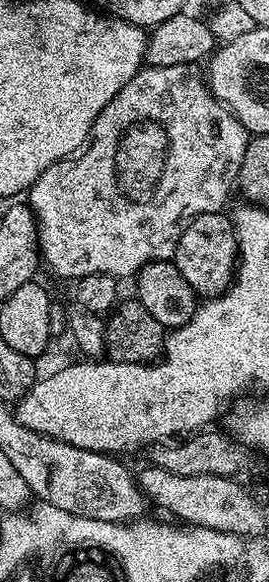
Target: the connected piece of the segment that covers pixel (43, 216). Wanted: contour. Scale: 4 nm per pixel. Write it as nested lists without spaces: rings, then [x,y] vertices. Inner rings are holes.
[[[190,65],[141,67],[134,75],[134,79],[130,79],[130,83],[126,83],[126,87],[122,87],[122,91],[114,95],[114,99],[110,99],[102,115],[98,115],[92,128],[92,135],[86,142],[86,148],[69,160],[59,161],[46,167],[46,171],[38,175],[38,179],[26,194],[26,201],[32,206],[32,213],[36,217],[36,236],[40,242],[43,264],[45,266],[48,264],[58,276],[79,279],[86,275],[101,273],[117,279],[128,276],[131,278],[150,261],[169,260],[175,254],[178,239],[189,221],[193,221],[195,217],[203,213],[218,213],[225,208],[223,205],[227,203],[228,196],[234,193],[240,180],[240,168],[242,159],[246,159],[246,147],[250,134],[242,127],[238,118],[216,99],[212,90],[208,88],[201,70],[200,73],[198,70],[199,68]]]

